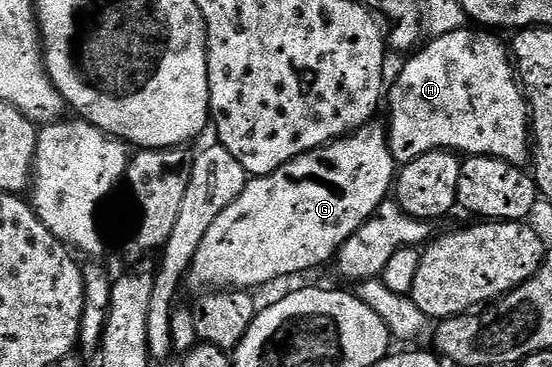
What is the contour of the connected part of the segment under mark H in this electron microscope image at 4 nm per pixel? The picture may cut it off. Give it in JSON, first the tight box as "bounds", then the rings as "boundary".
{"bounds":[388,25,531,168],"boundary":[[[465,25],[458,31],[431,38],[426,48],[423,46],[407,58],[411,59],[403,65],[402,72],[394,79],[394,84],[391,87],[389,84],[388,134],[390,152],[395,164],[405,165],[424,153],[440,150],[453,151],[462,157],[487,155],[493,159],[503,159],[505,163],[520,168],[525,168],[531,162],[530,105],[522,94],[522,85],[518,82],[516,67],[508,54],[507,44],[505,47],[494,36],[497,34],[489,30],[469,29],[470,27]]]}

